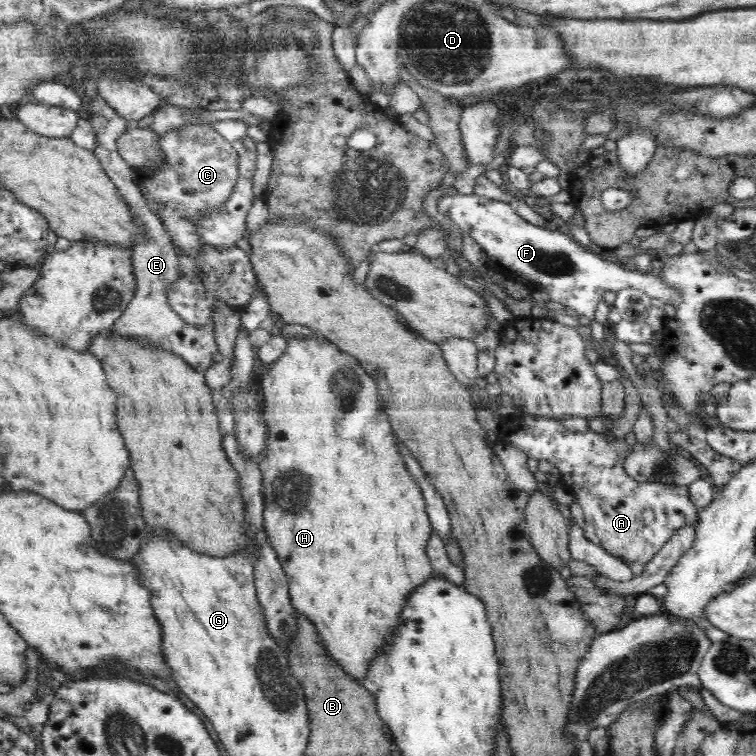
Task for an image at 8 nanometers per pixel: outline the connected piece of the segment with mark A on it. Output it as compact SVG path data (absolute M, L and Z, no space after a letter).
M517 414L504 419L498 430L498 440L514 448L521 448L528 458L548 460L560 468L562 484L578 498L584 515L583 532L586 538L598 547L604 548L613 558L621 562L633 561L637 566L644 566L674 536L679 528L694 525L697 522L698 509L690 500L687 486L674 486L664 483L636 482L627 475L624 468L626 444L624 439L611 438L605 434L568 431L559 419L535 417Z

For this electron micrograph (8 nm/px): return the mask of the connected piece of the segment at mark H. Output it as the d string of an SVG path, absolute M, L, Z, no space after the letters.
M316 335L288 337L284 352L276 362L270 364L270 370L263 376L261 385L262 411L268 426L268 452L259 463L263 472L262 496L265 504L262 532L278 553L279 563L288 579L289 597L294 610L312 621L326 653L330 654L329 657L344 664L344 672L352 672L352 676L356 676L356 680L361 682L364 680L364 668L368 668L368 656L376 652L376 644L380 644L380 640L384 640L388 632L392 634L396 629L392 626L396 626L396 616L400 616L404 592L408 592L408 588L417 588L416 584L421 584L432 572L425 548L433 528L427 515L422 487L410 475L400 453L400 440L390 425L387 413L384 413L383 395L379 392L378 384L354 356L340 350L332 342Z

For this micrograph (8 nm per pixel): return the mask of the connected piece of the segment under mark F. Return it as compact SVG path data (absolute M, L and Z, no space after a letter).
M456 194L440 198L438 209L484 248L489 260L500 266L501 274L506 274L506 278L511 279L512 274L516 274L516 280L520 282L538 284L534 290L547 291L551 300L574 308L579 316L594 318L596 306L606 291L618 293L624 288L636 288L651 299L657 298L672 305L684 296L670 283L662 281L657 273L642 273L632 266L626 270L624 263L592 253L589 248L574 242L570 233L564 236L556 230L532 225L516 214L514 206L504 201L474 194Z

